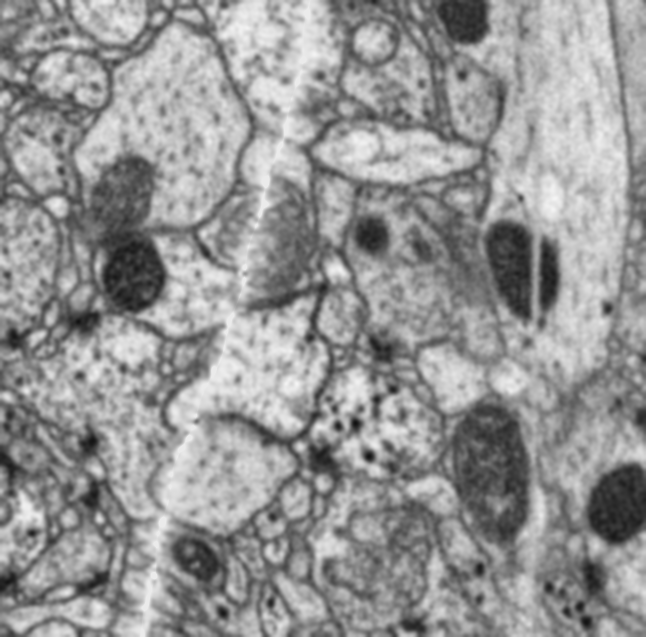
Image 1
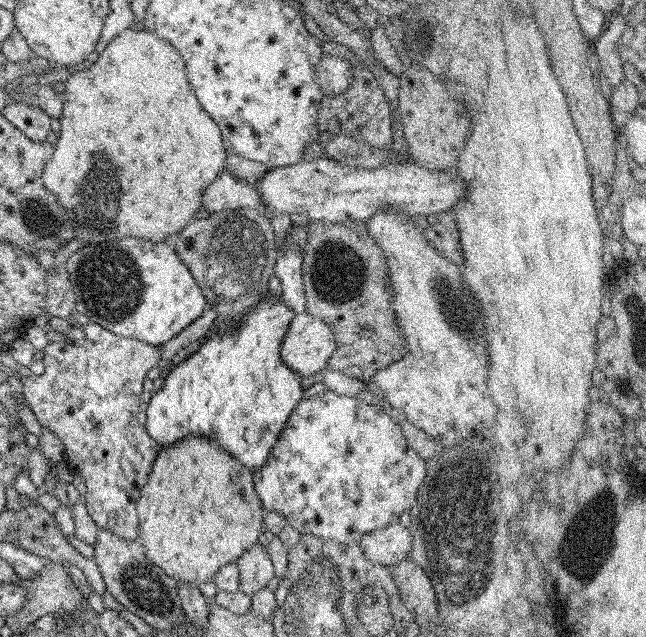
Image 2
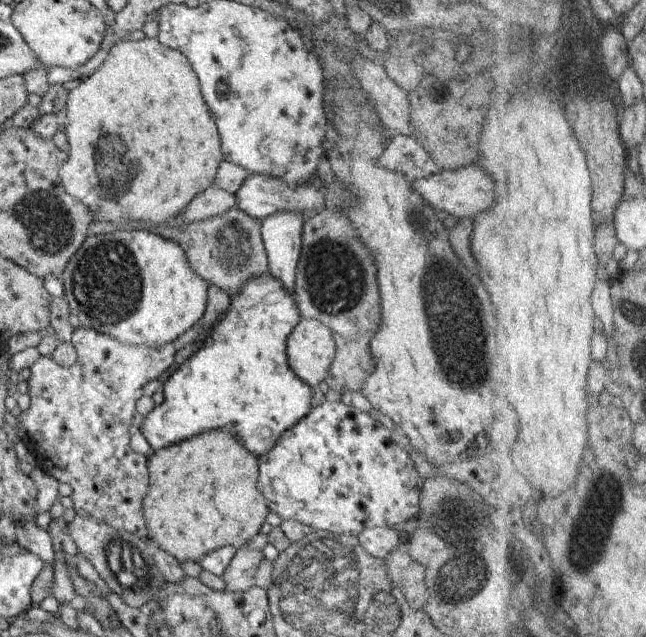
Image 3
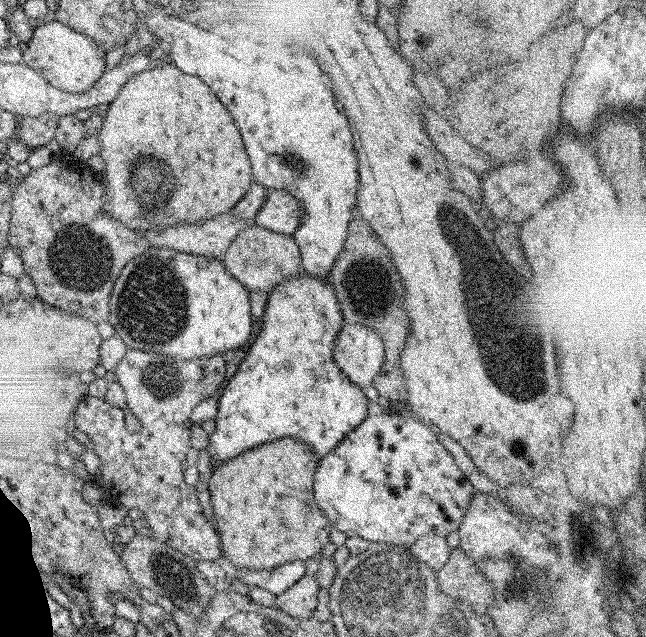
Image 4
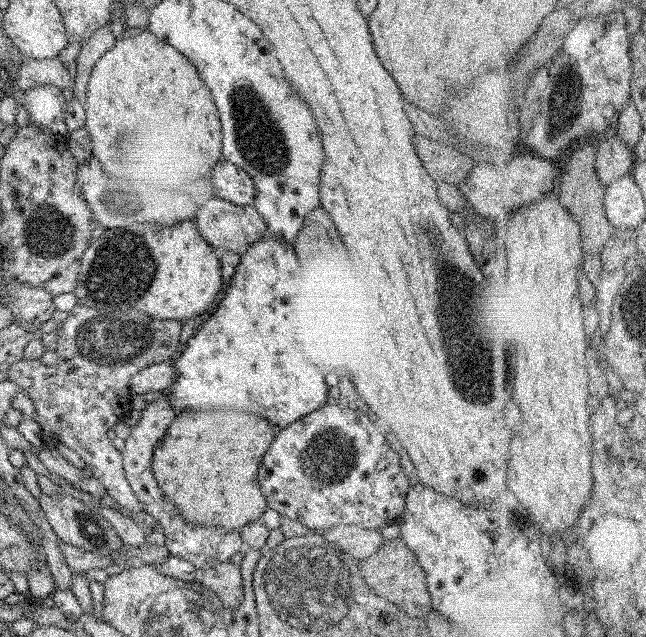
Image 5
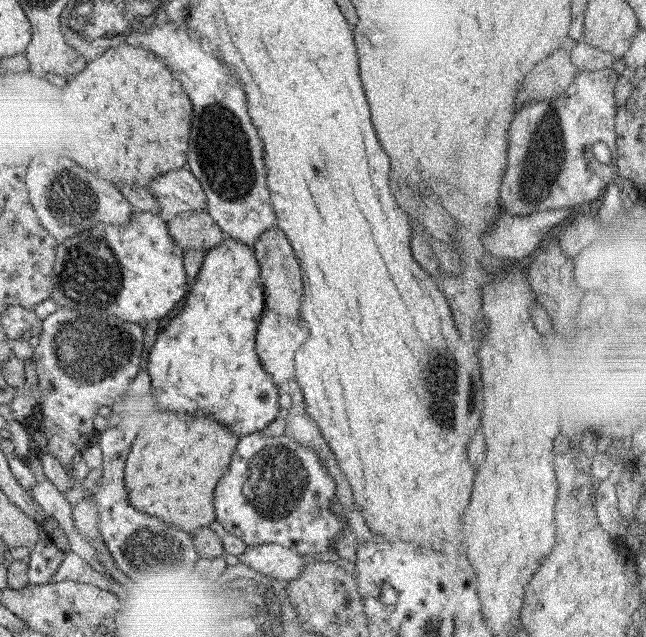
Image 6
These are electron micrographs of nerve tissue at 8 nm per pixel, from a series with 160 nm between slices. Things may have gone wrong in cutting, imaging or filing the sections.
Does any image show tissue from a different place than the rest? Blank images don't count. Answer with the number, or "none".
none

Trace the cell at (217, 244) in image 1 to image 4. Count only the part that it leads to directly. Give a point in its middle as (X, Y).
(260, 259)

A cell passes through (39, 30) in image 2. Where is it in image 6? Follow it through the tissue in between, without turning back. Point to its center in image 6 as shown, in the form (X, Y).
(5, 29)

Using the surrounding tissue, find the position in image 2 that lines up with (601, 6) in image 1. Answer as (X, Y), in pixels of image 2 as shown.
(549, 44)

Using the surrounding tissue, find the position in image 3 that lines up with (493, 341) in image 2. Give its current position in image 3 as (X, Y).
(485, 351)

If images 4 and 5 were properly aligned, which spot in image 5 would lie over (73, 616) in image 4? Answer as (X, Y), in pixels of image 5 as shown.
(15, 584)

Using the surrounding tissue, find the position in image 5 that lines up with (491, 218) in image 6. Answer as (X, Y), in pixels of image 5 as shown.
(517, 171)

